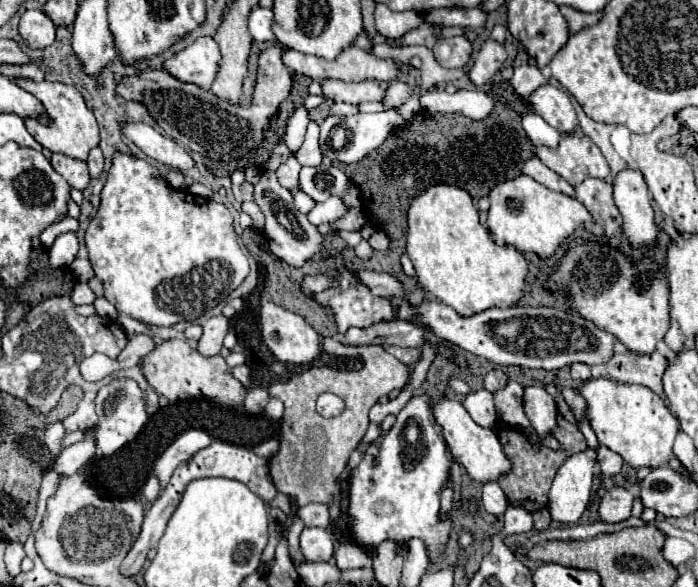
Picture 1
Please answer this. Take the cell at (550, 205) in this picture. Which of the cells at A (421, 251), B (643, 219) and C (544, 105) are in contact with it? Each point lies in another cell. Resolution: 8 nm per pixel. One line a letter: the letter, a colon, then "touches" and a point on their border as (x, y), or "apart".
A: touches (499, 244)
B: apart
C: apart

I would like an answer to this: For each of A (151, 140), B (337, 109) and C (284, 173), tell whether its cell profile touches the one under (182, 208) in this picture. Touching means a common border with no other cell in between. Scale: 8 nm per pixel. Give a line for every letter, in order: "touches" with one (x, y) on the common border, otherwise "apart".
A: touches (152, 161)
B: apart
C: apart

